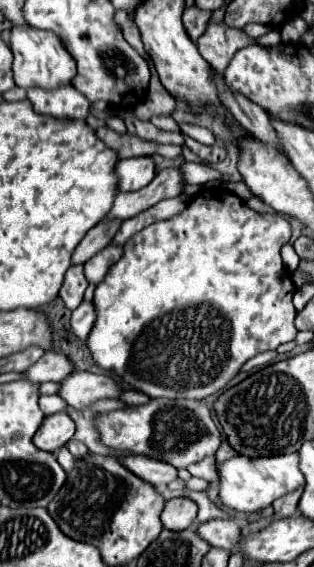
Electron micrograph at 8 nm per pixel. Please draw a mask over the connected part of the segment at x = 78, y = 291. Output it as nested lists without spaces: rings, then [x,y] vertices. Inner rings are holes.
[[[82,265],[70,267],[66,271],[66,277],[64,277],[64,283],[62,283],[62,289],[60,289],[60,299],[64,301],[66,309],[74,311],[82,303],[86,287],[88,287],[88,281],[82,273]]]

